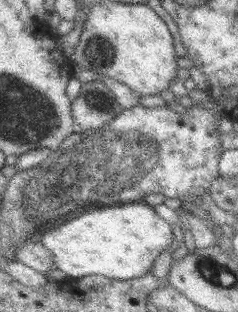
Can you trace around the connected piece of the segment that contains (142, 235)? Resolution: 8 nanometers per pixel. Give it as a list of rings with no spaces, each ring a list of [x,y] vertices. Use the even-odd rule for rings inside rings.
[[[141,201],[102,207],[48,228],[40,240],[54,254],[56,268],[66,276],[76,279],[100,274],[129,280],[148,273],[157,255],[173,240],[171,225],[153,210],[153,206]]]

